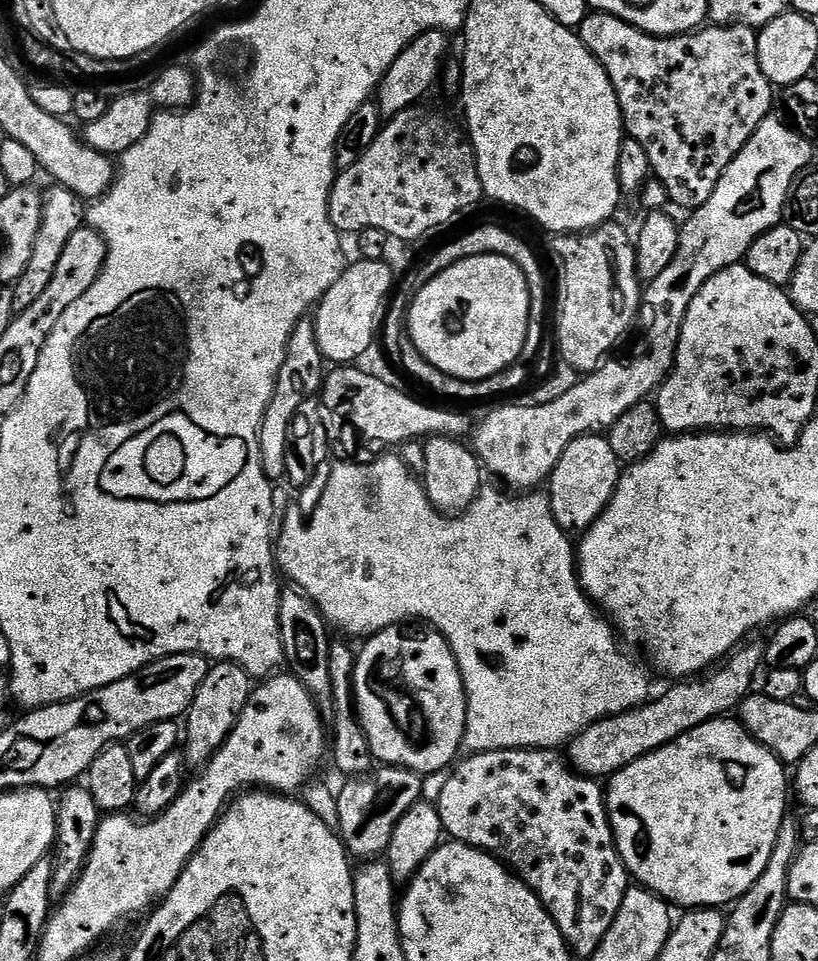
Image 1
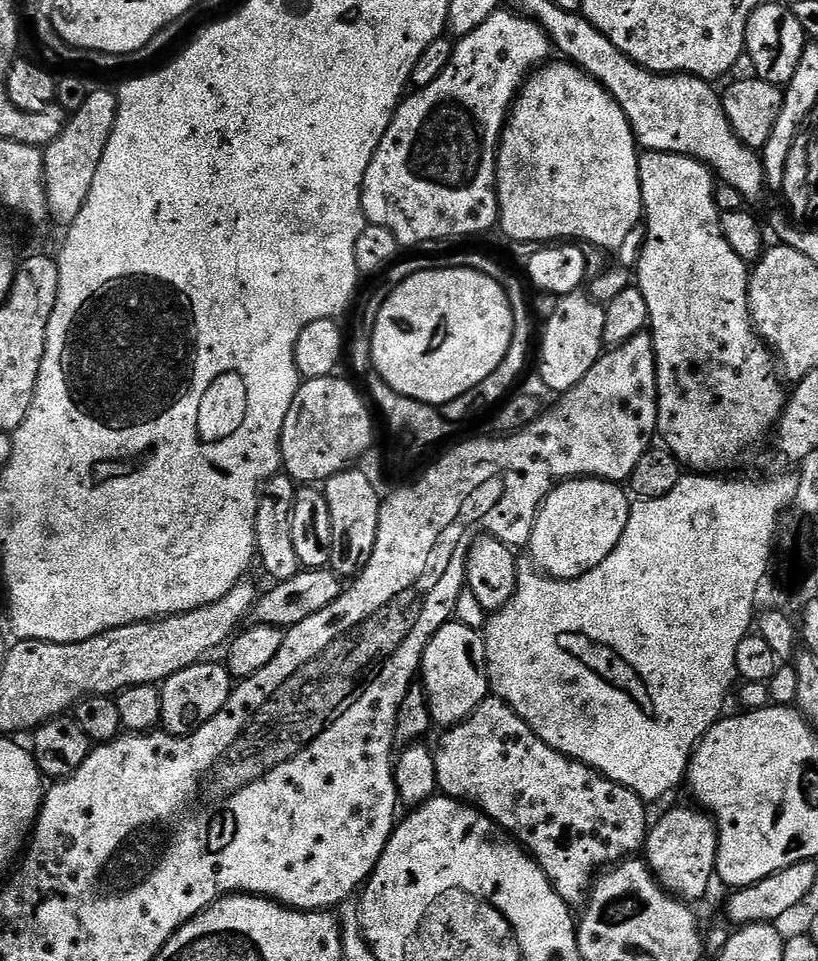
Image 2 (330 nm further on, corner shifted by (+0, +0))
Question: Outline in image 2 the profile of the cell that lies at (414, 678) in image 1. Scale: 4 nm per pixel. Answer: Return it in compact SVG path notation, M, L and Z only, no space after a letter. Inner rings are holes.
M456 623L444 624L430 638L418 673L419 679L424 679L422 687L428 696L432 723L436 726L463 724L490 695L483 635L477 629L475 632L468 624Z

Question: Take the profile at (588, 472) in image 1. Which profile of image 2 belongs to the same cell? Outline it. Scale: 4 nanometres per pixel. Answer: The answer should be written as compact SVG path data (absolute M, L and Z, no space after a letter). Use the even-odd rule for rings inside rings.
M577 478L557 484L536 516L530 549L531 563L553 580L573 580L598 566L618 546L632 504L627 491L610 480Z

